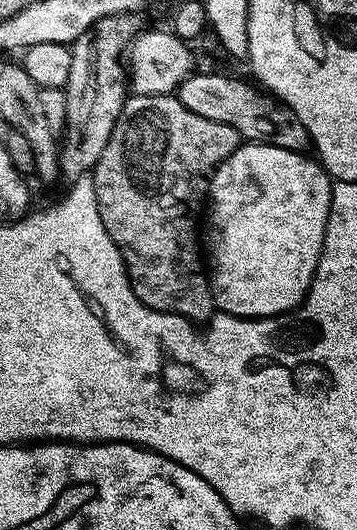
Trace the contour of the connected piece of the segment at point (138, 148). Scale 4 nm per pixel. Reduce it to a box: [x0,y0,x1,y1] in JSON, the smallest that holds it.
[91,95,242,323]

